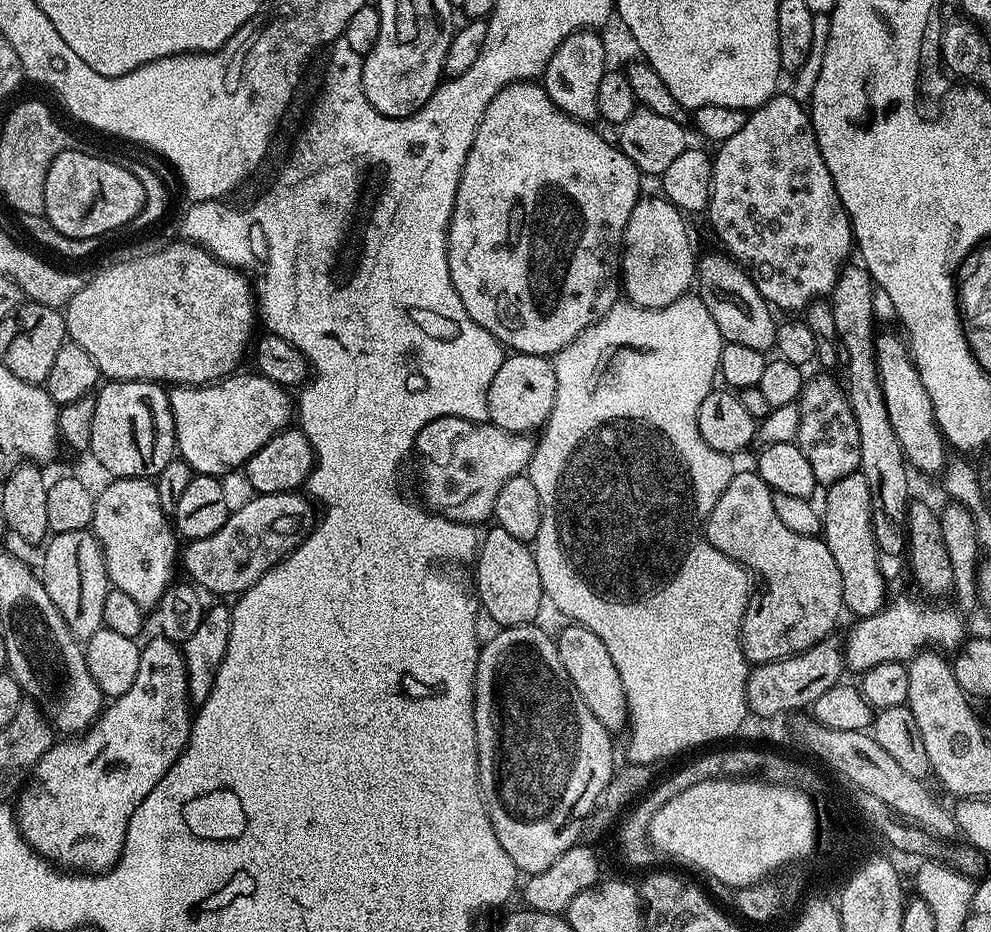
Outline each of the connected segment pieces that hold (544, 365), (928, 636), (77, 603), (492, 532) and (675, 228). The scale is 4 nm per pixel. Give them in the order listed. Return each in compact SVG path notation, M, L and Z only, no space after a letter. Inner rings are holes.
M534 354L505 355L502 366L498 366L498 374L494 374L494 382L490 382L488 391L487 419L494 426L507 432L532 434L543 429L552 419L556 408L556 365L547 356Z
M900 596L885 603L873 616L862 616L842 640L844 662L856 674L870 671L879 664L907 662L921 650L959 649L966 640L965 622L955 607L935 608L927 599L915 600L912 596Z
M88 528L55 533L44 546L42 579L46 586L46 594L50 594L50 602L54 602L54 606L58 606L66 626L76 635L77 640L87 642L96 631L104 627L104 606L110 585L102 546L97 542L96 535Z
M495 526L489 527L488 533L483 533L478 544L478 551L474 561L476 576L474 572L474 595L479 607L496 623L500 628L513 628L519 624L530 624L537 619L540 607L544 604L544 580L540 577L542 571L538 563L538 557L527 543L518 538L513 538L511 534L506 534L506 530Z
M641 195L624 231L622 249L622 292L631 303L643 308L665 308L689 295L697 279L698 256L692 253L685 213L663 195Z

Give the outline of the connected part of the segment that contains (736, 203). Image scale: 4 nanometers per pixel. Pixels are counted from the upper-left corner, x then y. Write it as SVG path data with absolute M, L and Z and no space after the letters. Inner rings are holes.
M777 94L771 96L760 108L753 108L745 115L742 130L730 138L726 138L720 145L717 152L714 152L712 162L712 193L708 199L706 217L716 240L725 248L723 251L741 268L747 270L756 289L762 294L773 309L785 308L788 314L800 314L805 311L808 305L821 298L828 298L832 295L832 288L839 280L840 272L849 263L848 255L853 255L854 241L852 239L852 223L838 198L838 190L830 178L830 170L826 170L826 162L820 153L820 147L814 134L814 126L809 109L801 101L798 101L790 94Z

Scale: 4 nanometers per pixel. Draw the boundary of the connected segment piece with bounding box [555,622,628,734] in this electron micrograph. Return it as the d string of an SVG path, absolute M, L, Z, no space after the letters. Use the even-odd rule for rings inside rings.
M565 623L560 636L555 637L558 646L558 658L562 658L562 666L566 666L566 674L570 674L570 682L574 682L574 690L582 694L582 702L590 706L594 718L606 726L613 734L623 733L628 722L628 703L626 690L622 690L622 680L618 674L618 666L614 666L614 658L610 658L610 650L606 650L606 642L594 634L584 624Z

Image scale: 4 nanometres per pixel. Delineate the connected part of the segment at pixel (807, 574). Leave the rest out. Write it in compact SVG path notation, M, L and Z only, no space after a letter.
M737 471L702 525L705 538L719 552L737 560L751 573L755 583L756 580L760 583L748 597L748 609L740 627L740 645L752 666L786 658L792 648L792 606L798 606L800 594L810 598L810 592L838 586L838 578L842 578L838 563L820 536L794 534L779 520L772 494L759 472Z

